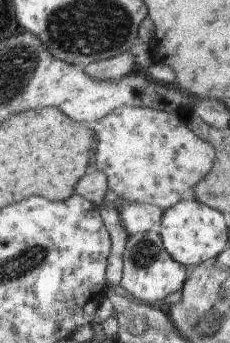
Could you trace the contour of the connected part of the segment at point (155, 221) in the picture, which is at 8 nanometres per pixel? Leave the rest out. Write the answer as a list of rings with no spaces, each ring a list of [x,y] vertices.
[[[129,203],[118,208],[120,224],[127,236],[157,229],[161,223],[163,211],[158,206],[144,203]]]

